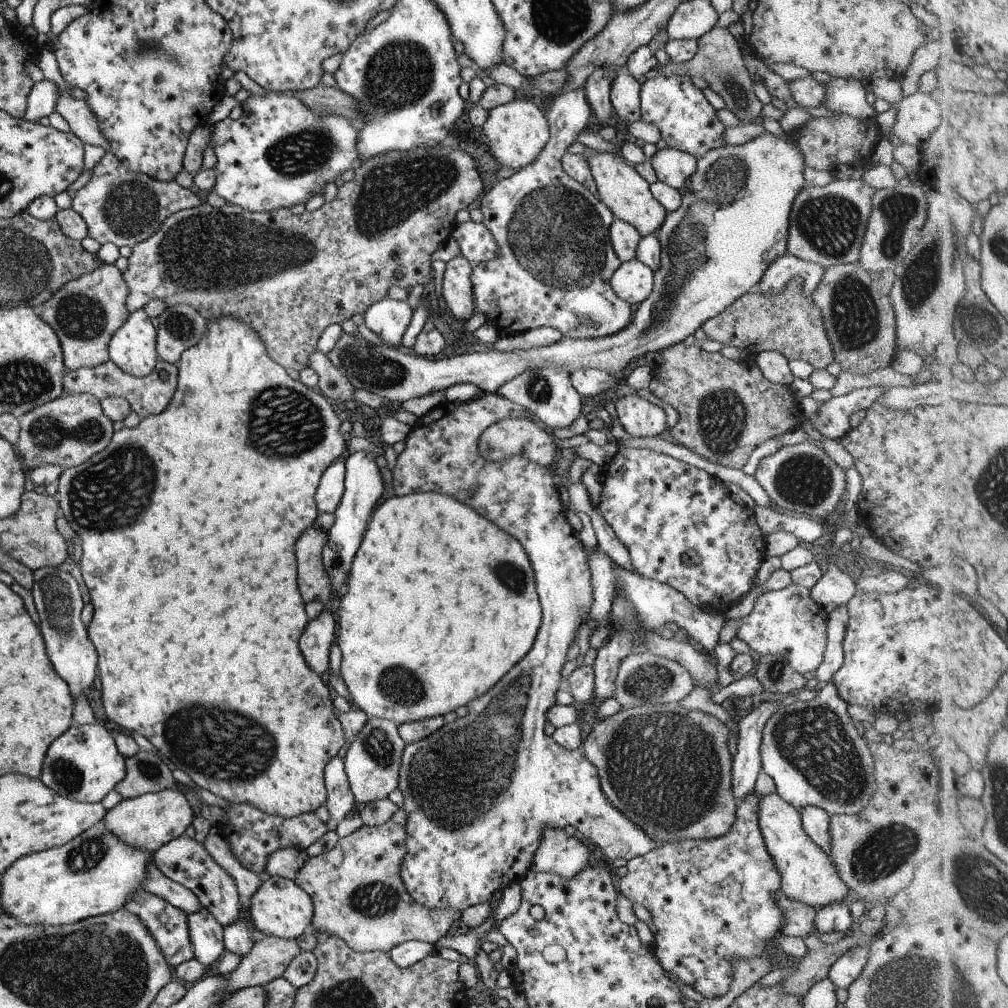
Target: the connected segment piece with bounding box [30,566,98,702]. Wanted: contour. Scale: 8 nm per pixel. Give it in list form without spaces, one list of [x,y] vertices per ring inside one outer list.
[[[68,566],[38,568],[32,571],[32,582],[33,587],[30,590],[39,619],[37,630],[41,630],[45,640],[45,654],[55,674],[68,684],[73,702],[80,695],[86,696],[88,688],[93,684],[93,678],[98,675],[96,650],[79,617],[84,604],[77,583],[69,573]]]

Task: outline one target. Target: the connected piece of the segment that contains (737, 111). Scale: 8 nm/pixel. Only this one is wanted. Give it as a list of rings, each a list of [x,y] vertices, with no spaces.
[[[713,27],[709,32],[702,34],[696,40],[696,53],[687,62],[674,63],[673,61],[661,66],[657,64],[658,71],[665,77],[681,74],[701,77],[707,82],[708,87],[721,96],[725,102],[725,108],[736,116],[741,123],[752,122],[761,109],[761,102],[753,95],[753,83],[749,80],[745,66],[741,59],[741,45],[735,41],[727,28]]]

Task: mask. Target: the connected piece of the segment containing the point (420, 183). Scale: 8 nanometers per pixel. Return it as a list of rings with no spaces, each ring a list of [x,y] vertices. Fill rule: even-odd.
[[[445,143],[434,147],[423,145],[406,151],[387,151],[360,161],[353,170],[353,178],[337,189],[335,199],[329,203],[323,203],[317,210],[310,213],[303,211],[300,215],[293,215],[289,209],[282,208],[264,213],[252,213],[229,203],[219,208],[211,207],[208,203],[199,203],[196,207],[170,214],[148,239],[134,244],[132,253],[127,257],[127,269],[121,273],[128,289],[124,302],[125,310],[132,313],[134,310],[142,309],[149,301],[160,300],[167,307],[190,306],[206,321],[230,317],[252,328],[262,340],[267,356],[281,368],[299,372],[307,367],[308,356],[313,351],[317,351],[317,338],[329,324],[340,324],[343,320],[351,318],[353,314],[363,314],[370,304],[385,298],[387,288],[391,286],[399,286],[406,291],[411,290],[417,284],[425,286],[431,280],[429,256],[450,236],[455,224],[456,212],[459,212],[459,209],[466,209],[483,192],[483,183],[473,156],[461,150],[455,150],[454,144],[447,146]]]

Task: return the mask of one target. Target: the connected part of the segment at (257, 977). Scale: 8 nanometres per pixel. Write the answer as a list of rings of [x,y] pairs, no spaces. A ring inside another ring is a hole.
[[[265,935],[256,940],[251,950],[239,958],[236,969],[225,977],[228,986],[222,1000],[235,990],[261,986],[275,977],[282,976],[287,965],[300,952],[295,938],[282,939]]]

